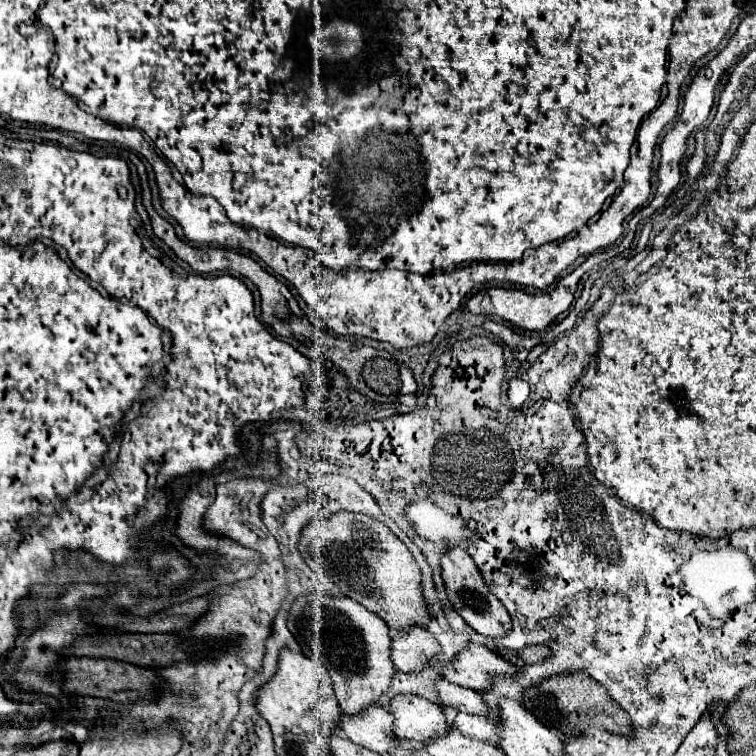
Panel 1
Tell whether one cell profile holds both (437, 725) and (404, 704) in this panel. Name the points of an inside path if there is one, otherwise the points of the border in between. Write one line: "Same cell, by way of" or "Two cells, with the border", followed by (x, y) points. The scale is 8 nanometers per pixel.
Same cell, by way of (417, 720)

